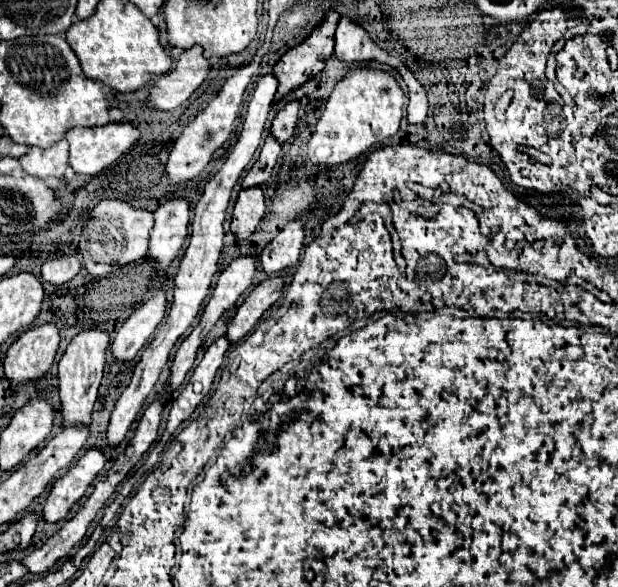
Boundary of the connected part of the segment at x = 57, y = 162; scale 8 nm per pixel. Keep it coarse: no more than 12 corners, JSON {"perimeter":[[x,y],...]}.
{"perimeter":[[69,144],[31,148],[19,158],[35,178],[61,180],[69,168]]}

